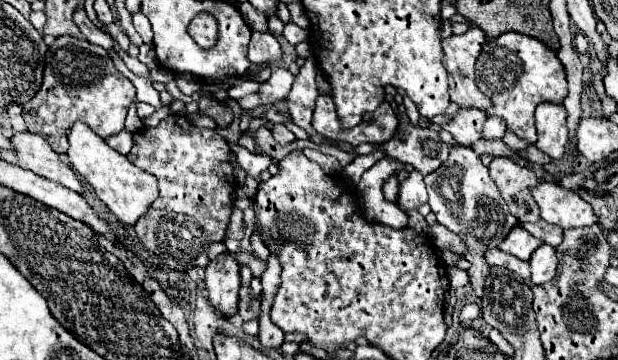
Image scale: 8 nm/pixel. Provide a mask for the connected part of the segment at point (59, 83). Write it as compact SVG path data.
M64 35L48 47L44 83L34 99L30 99L22 109L28 131L42 135L50 147L62 155L68 149L66 133L74 121L90 125L96 135L106 139L124 129L124 119L134 99L136 89L132 81L116 71L106 49L92 45L86 39Z

